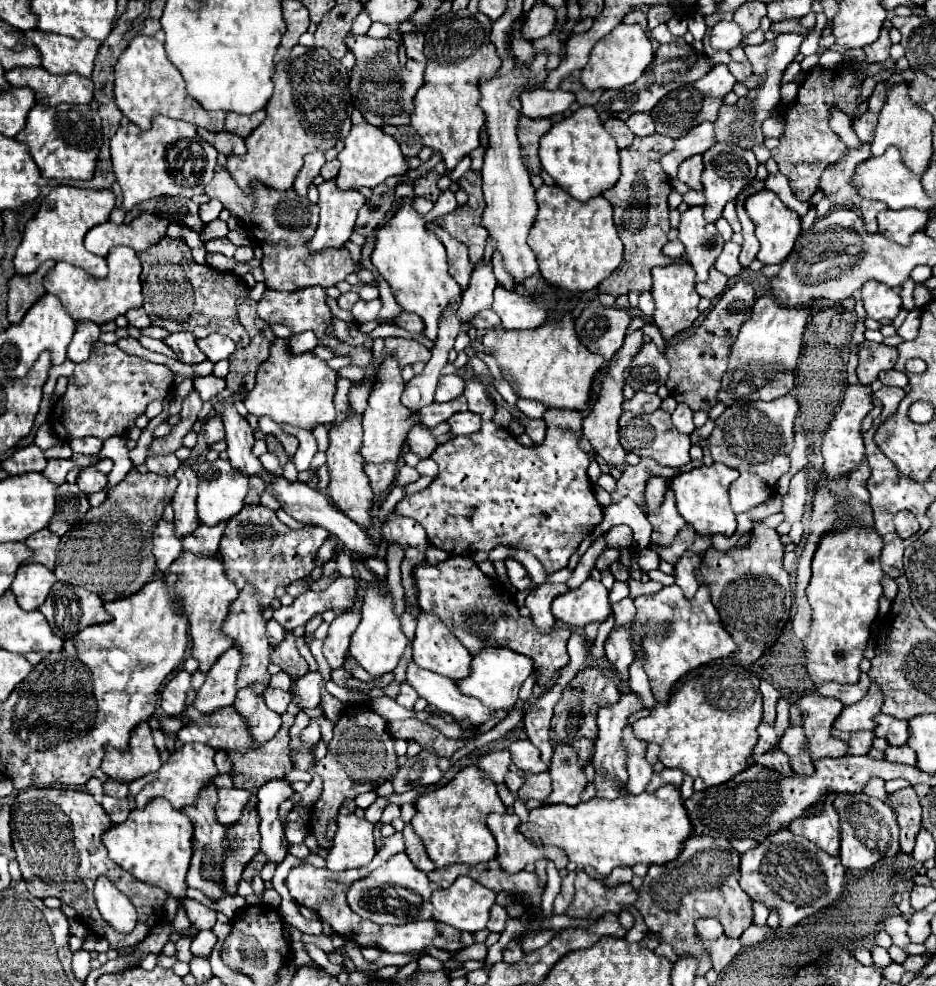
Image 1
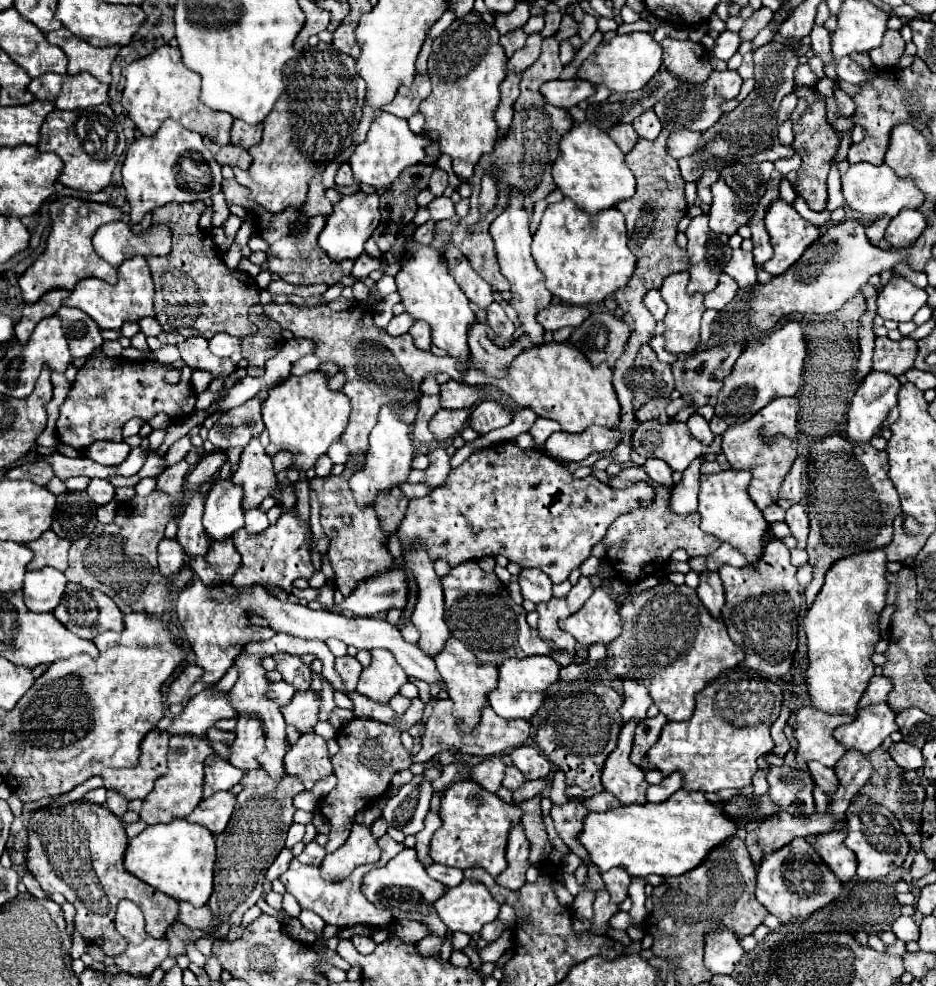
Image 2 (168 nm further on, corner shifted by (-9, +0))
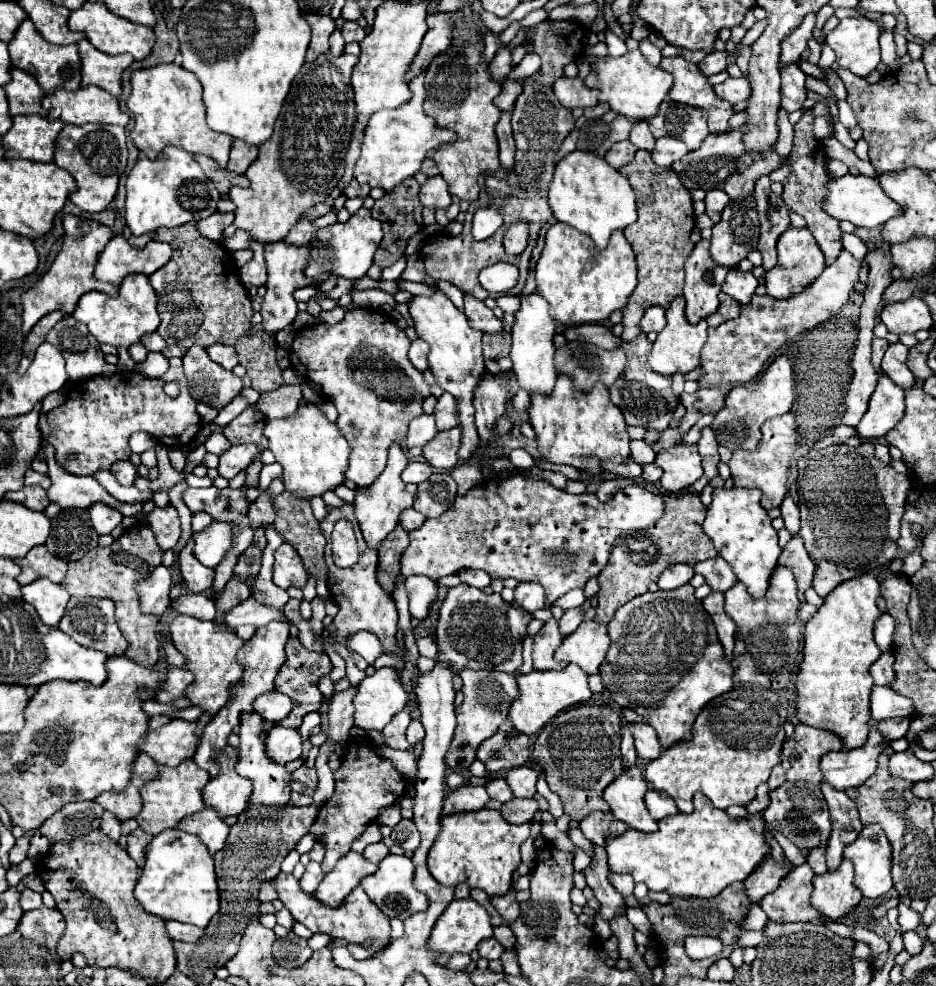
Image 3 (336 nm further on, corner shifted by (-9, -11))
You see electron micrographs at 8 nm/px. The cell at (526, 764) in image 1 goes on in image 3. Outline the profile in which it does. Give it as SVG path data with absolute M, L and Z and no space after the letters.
M517 767L507 773L507 783L515 797L533 797L535 795L535 783L537 783L537 771L531 767Z

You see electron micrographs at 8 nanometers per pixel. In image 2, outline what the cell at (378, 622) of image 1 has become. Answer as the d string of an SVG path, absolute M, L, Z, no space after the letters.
M377 648L371 650L371 666L361 672L357 692L387 704L405 682L407 674L397 664L395 656L389 650Z

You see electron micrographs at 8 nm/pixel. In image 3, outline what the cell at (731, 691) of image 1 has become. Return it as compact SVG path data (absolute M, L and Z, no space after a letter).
M735 687L733 691L723 693L705 705L693 725L693 739L665 749L659 759L647 765L645 779L651 783L653 789L665 791L675 801L681 813L693 811L695 791L703 791L717 809L727 809L731 805L747 805L755 799L757 785L765 783L771 775L771 769L781 763L779 753L785 741L785 721L787 711L781 707L779 695L775 691L761 687Z

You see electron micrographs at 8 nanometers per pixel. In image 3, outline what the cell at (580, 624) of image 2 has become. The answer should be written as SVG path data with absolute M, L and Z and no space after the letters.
M583 621L575 633L563 639L561 647L555 651L557 661L575 663L587 675L599 671L609 649L607 627L597 621Z

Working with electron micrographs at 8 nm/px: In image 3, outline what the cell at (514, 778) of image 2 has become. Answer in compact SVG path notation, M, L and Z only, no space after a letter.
M505 779L489 781L485 787L487 787L489 797L491 797L491 799L497 799L499 803L507 803L507 801L511 801L511 799L513 799L511 789L509 789L509 785L507 785L507 781L505 781Z

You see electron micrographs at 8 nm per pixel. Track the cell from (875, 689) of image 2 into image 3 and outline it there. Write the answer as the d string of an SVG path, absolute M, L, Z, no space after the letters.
M873 687L871 693L871 717L875 721L889 719L889 717L907 717L915 715L913 701L895 693L889 687Z

